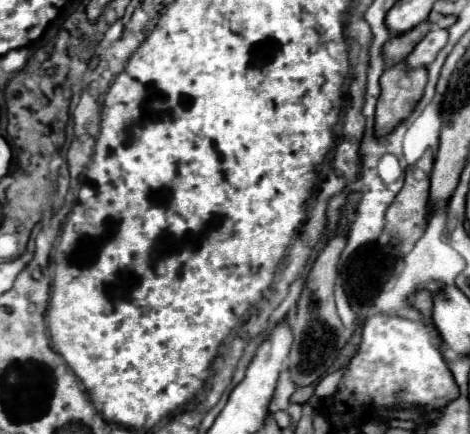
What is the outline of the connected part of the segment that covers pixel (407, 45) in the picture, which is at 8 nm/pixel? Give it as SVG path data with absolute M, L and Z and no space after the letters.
M423 21L415 29L403 33L403 35L391 37L387 41L387 47L383 47L383 59L387 59L387 67L393 67L401 59L405 59L415 49L415 45L427 35L429 29L431 29L431 23Z

